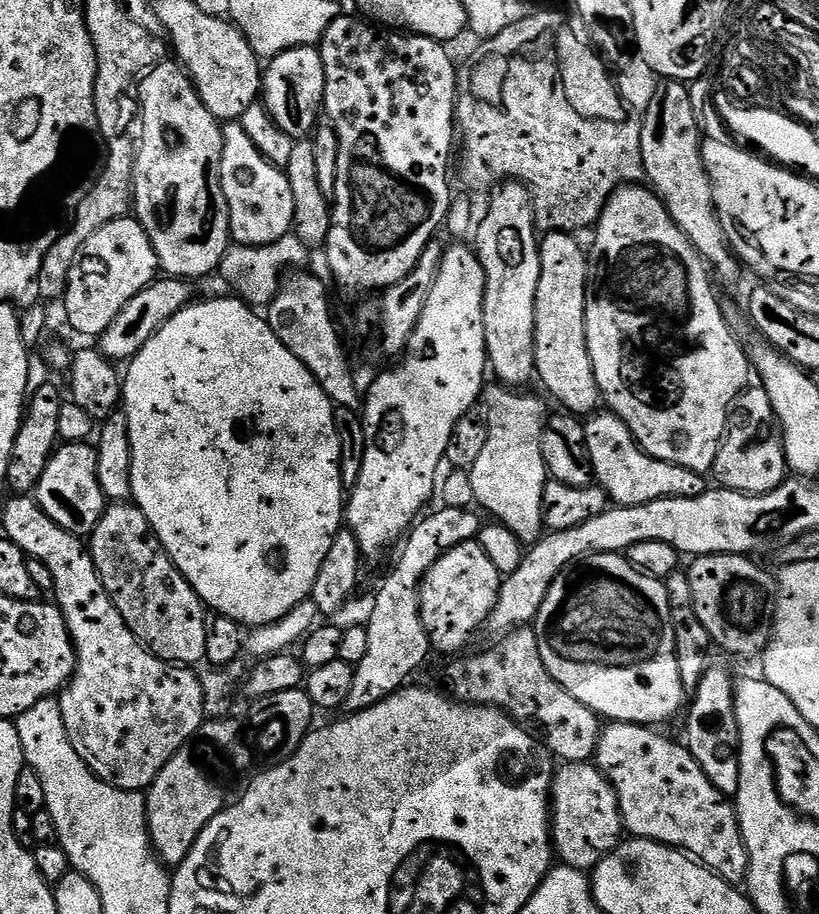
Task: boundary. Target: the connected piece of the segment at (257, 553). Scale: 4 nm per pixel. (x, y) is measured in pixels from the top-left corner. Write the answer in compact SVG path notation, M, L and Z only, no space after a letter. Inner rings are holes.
M220 296L217 300L197 299L195 302L188 304L178 314L171 316L145 342L142 350L138 350L138 354L127 361L128 373L125 371L122 376L122 411L124 417L128 419L128 433L130 434L131 499L136 507L142 510L142 514L152 527L152 533L160 539L160 544L166 550L166 554L172 559L176 569L186 578L186 582L190 582L190 586L196 591L200 601L204 603L205 609L211 610L215 615L230 618L234 622L241 624L245 629L251 630L281 620L283 616L290 614L290 610L294 610L294 606L305 603L311 597L314 590L314 578L318 578L318 570L322 570L322 562L326 562L326 554L330 554L330 542L334 542L334 538L339 534L346 520L346 489L343 482L340 481L340 443L338 442L338 430L334 426L336 408L332 400L322 390L322 386L318 386L318 382L314 382L310 370L306 370L306 366L302 366L302 362L298 362L298 358L294 358L294 354L290 354L290 350L286 350L286 346L282 346L282 342L278 342L278 334L274 334L274 330L270 330L267 319L252 305L245 304L239 298L228 296Z

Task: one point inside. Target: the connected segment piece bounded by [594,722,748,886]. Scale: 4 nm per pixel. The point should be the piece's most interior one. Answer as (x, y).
(663, 795)

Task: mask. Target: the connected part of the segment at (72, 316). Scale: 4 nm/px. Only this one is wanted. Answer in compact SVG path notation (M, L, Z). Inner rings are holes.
M125 218L106 222L106 226L94 230L94 234L86 238L80 256L70 270L62 297L69 326L80 336L99 338L106 326L114 322L118 310L157 279L158 267L156 251L139 220Z

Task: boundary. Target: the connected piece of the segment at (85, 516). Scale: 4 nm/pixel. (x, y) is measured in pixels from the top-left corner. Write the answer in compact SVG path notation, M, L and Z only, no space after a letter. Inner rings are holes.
M61 443L48 460L42 478L36 484L34 499L51 520L62 530L81 538L91 537L106 507L102 486L98 486L96 450L91 443Z

